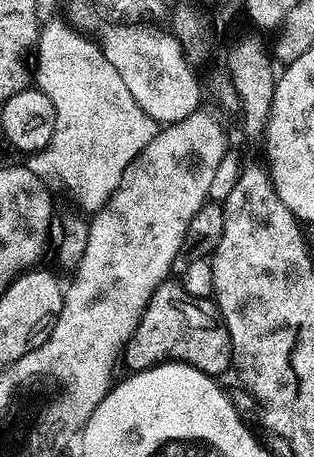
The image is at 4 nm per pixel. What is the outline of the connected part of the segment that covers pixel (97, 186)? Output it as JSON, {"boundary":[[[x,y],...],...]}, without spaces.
{"boundary":[[[65,19],[50,20],[41,25],[38,34],[38,44],[42,53],[38,56],[38,72],[36,68],[36,84],[37,87],[44,94],[48,94],[48,98],[52,98],[52,102],[56,106],[56,130],[52,134],[52,138],[48,142],[48,146],[42,149],[41,152],[33,153],[29,157],[28,166],[36,173],[37,176],[45,177],[46,172],[51,172],[54,176],[59,176],[62,179],[62,184],[71,192],[72,195],[78,199],[79,209],[85,210],[87,208],[90,214],[93,214],[102,208],[109,202],[111,194],[118,188],[120,178],[124,174],[124,170],[130,165],[134,159],[136,159],[140,153],[144,150],[144,146],[148,146],[148,142],[152,142],[152,138],[156,138],[156,134],[160,131],[160,124],[148,116],[137,104],[135,98],[132,98],[132,94],[128,92],[127,86],[124,86],[124,81],[120,78],[120,74],[116,72],[116,68],[112,66],[112,62],[105,55],[103,50],[99,48],[99,45],[95,43],[93,39],[88,40],[81,31],[75,30]]]}

